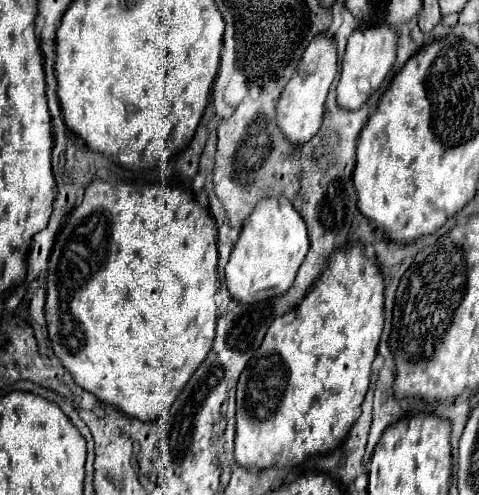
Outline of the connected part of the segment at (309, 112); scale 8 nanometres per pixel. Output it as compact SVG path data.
M318 35L304 51L302 61L298 63L298 69L294 77L288 81L288 85L282 91L282 97L278 101L276 109L276 123L282 131L282 135L290 143L306 143L316 135L316 131L322 125L324 117L324 101L328 97L328 89L338 73L338 55L336 45L326 35Z

